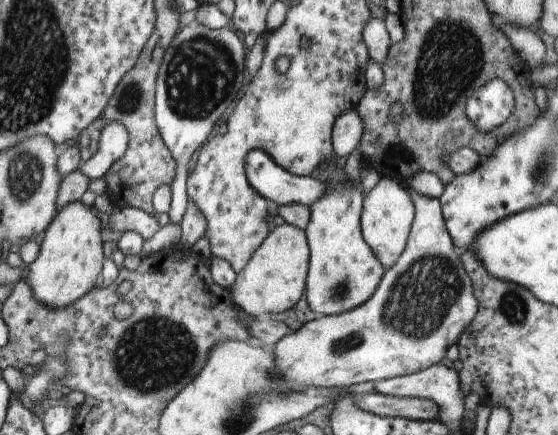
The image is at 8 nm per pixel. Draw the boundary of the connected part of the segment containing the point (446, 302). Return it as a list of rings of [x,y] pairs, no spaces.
[[[407,188],[409,196],[411,197],[414,206],[414,217],[408,234],[405,248],[399,255],[399,258],[389,267],[383,270],[381,280],[375,287],[373,294],[359,306],[348,310],[347,312],[339,313],[338,315],[317,316],[315,319],[307,321],[303,326],[300,326],[292,333],[285,335],[281,340],[275,343],[274,354],[274,376],[282,377],[286,381],[286,388],[296,387],[303,389],[304,387],[313,388],[329,388],[339,387],[345,388],[351,385],[358,385],[359,383],[372,382],[375,383],[380,380],[385,380],[399,375],[408,375],[416,373],[417,371],[426,369],[428,366],[436,365],[443,362],[445,359],[445,350],[451,344],[456,344],[459,335],[465,330],[465,327],[473,320],[475,316],[478,302],[472,292],[472,284],[468,274],[465,272],[463,265],[460,262],[460,257],[455,252],[455,245],[448,235],[442,212],[440,209],[440,200],[437,197],[423,195]]]

